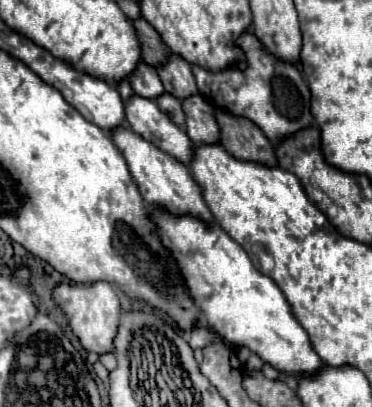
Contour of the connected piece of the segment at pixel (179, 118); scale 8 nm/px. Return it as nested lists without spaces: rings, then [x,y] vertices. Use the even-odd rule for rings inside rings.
[[[163,94],[161,98],[157,98],[157,104],[179,128],[185,128],[185,112],[177,98],[173,98],[171,94]]]

